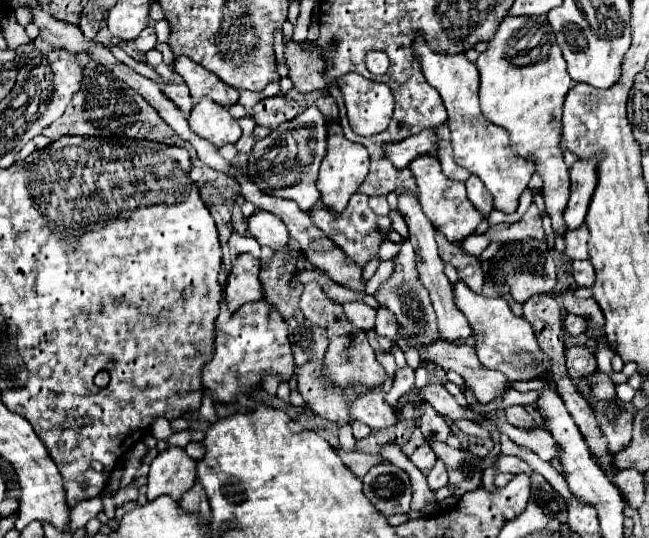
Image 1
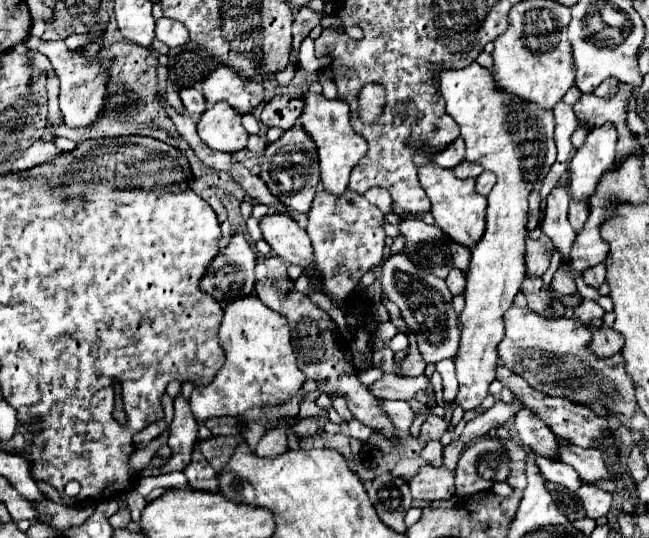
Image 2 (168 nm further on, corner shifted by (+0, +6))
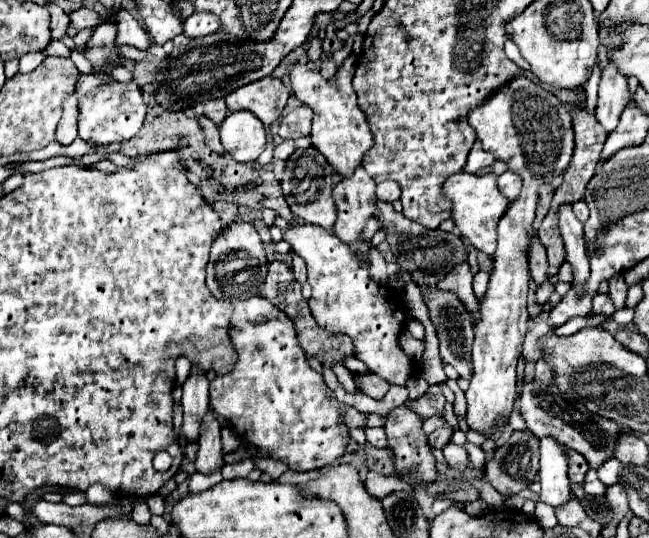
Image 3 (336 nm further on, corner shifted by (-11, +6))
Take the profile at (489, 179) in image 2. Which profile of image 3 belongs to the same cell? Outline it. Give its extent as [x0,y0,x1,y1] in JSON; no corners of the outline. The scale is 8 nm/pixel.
[498,171,522,201]

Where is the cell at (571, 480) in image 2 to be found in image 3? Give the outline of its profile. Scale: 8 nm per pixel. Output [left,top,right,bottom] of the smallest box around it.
[584,469,606,497]

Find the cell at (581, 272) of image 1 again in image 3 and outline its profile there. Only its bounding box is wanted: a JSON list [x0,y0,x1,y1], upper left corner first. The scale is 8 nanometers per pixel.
[610,275,628,309]

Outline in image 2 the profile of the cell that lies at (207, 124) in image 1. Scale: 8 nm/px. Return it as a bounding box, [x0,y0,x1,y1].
[197,103,249,153]

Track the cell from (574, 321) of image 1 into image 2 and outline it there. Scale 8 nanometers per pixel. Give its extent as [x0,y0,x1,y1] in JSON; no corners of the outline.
[573,301,603,323]

